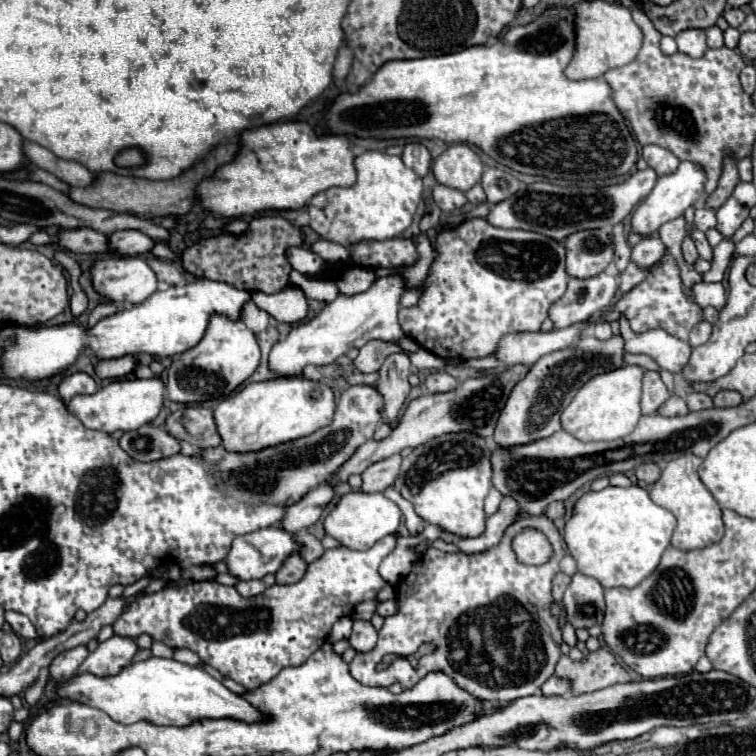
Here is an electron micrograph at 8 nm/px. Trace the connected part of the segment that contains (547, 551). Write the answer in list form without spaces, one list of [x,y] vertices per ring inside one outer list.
[[[524,530],[514,538],[512,546],[518,560],[524,564],[544,564],[552,554],[552,546],[538,530]]]

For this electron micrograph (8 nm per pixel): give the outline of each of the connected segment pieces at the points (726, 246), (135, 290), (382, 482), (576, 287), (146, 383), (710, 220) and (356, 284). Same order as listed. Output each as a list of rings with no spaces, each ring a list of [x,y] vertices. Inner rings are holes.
[[[722,240],[716,248],[714,248],[714,260],[712,260],[712,268],[710,272],[706,272],[702,276],[704,282],[722,282],[728,266],[730,266],[730,256],[734,252],[734,244],[732,240]]]
[[[138,256],[106,258],[94,264],[92,284],[102,296],[116,304],[140,304],[156,292],[158,278],[154,270]]]
[[[394,454],[392,458],[384,458],[380,462],[374,462],[364,470],[362,474],[362,492],[372,494],[372,492],[384,492],[390,484],[394,484],[398,470],[400,470],[400,454]]]
[[[604,272],[586,280],[570,278],[566,294],[550,308],[554,328],[566,328],[598,314],[612,302],[616,290],[618,280]]]
[[[154,376],[148,380],[140,378],[124,378],[114,380],[108,386],[100,388],[92,396],[74,396],[68,404],[68,410],[88,428],[102,430],[102,432],[116,432],[116,430],[136,430],[148,422],[152,422],[164,406],[164,382]]]
[[[698,206],[696,208],[696,216],[694,216],[694,226],[702,232],[710,230],[710,228],[716,228],[716,214],[714,210],[706,208],[706,206]]]
[[[352,266],[348,268],[340,278],[338,278],[338,288],[340,294],[352,296],[352,294],[360,294],[364,290],[368,290],[368,284],[374,282],[374,270],[364,268],[364,266]]]

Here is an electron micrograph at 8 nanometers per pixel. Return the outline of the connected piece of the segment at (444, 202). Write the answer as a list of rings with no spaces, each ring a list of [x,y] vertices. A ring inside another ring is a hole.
[[[438,184],[432,192],[434,196],[434,202],[440,206],[440,210],[444,212],[452,212],[456,208],[462,208],[466,204],[466,196],[458,190],[452,190],[452,188],[446,188],[442,184]]]

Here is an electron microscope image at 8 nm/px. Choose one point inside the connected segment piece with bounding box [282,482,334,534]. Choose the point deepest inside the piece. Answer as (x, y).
(304, 513)

